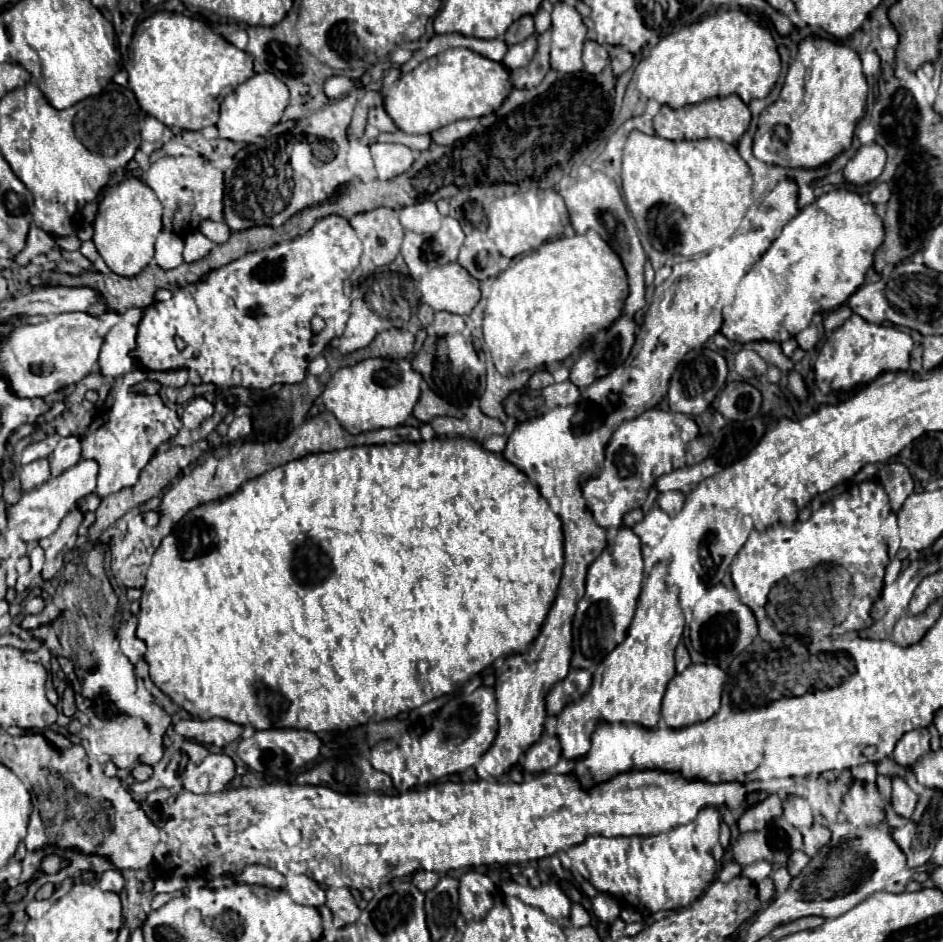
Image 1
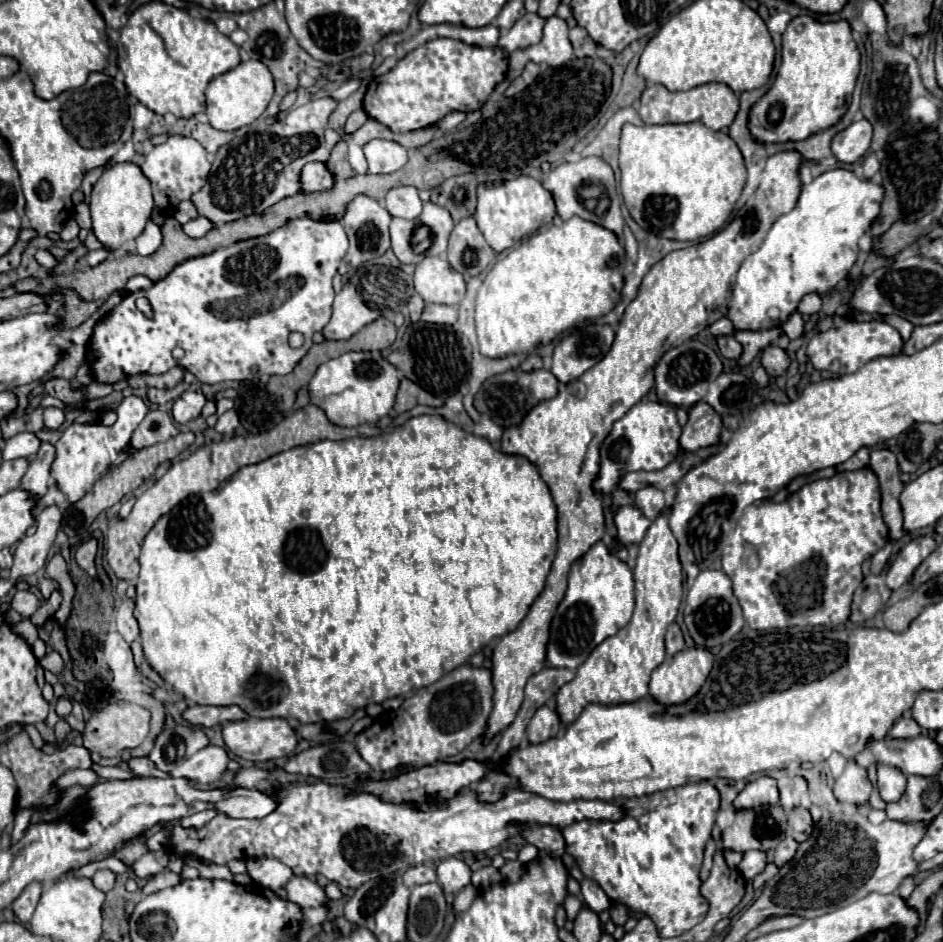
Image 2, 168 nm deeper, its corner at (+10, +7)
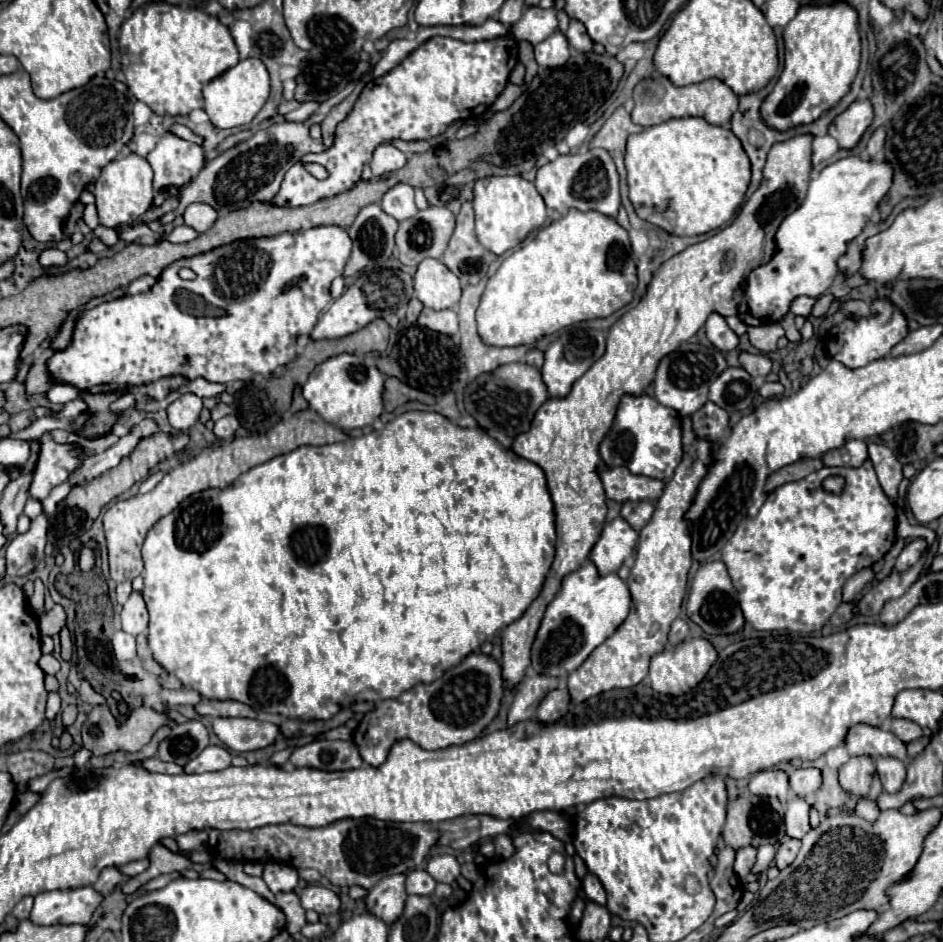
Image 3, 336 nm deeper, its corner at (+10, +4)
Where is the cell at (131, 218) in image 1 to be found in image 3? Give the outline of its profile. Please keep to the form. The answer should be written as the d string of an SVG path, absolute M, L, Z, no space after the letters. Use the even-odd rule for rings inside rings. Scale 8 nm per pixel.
M131 153L127 157L119 157L113 163L103 167L101 177L95 183L95 205L97 205L97 213L99 213L99 223L105 227L133 227L139 217L143 213L147 213L153 205L153 171L149 167L149 163Z

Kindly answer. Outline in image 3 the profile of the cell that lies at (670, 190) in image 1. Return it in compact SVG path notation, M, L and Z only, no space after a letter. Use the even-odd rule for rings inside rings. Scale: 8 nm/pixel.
M701 117L669 119L629 135L625 167L635 213L679 237L707 235L731 221L751 181L741 141L729 129L709 125Z

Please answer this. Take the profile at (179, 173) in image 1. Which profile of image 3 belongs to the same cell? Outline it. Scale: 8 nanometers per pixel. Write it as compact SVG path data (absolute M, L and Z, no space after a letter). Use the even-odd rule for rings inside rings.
M165 133L157 147L147 155L153 167L153 189L163 191L167 187L183 187L191 183L199 171L205 167L203 149L197 143L179 139Z

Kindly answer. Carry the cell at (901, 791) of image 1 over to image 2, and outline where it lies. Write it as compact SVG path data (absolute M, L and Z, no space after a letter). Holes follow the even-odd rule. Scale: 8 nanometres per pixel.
M885 764L877 766L877 786L885 802L897 802L905 792L905 782L907 778L899 768L889 768Z

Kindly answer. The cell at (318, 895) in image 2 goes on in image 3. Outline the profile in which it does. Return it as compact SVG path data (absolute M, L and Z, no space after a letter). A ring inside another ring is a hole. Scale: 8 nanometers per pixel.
M321 885L303 887L299 893L299 899L303 909L313 909L319 915L333 915L339 911L339 905L341 905L339 897L331 889Z

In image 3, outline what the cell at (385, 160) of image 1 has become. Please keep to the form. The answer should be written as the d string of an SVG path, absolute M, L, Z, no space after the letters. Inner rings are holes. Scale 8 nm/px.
M385 143L385 145L377 145L371 157L371 169L373 175L383 175L383 173L391 173L401 169L407 163L407 155L401 153L399 149L395 149L393 145Z

